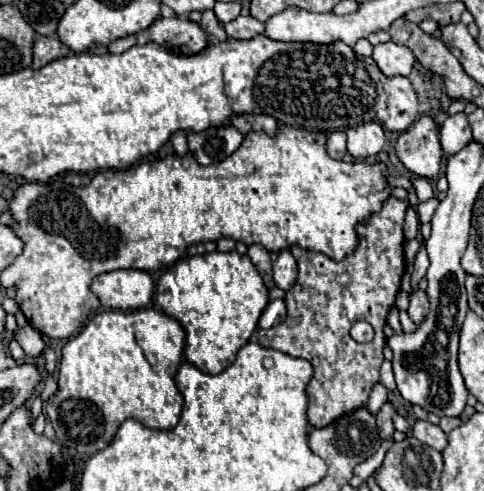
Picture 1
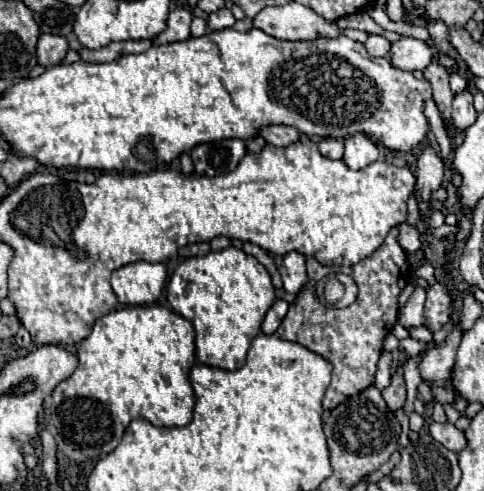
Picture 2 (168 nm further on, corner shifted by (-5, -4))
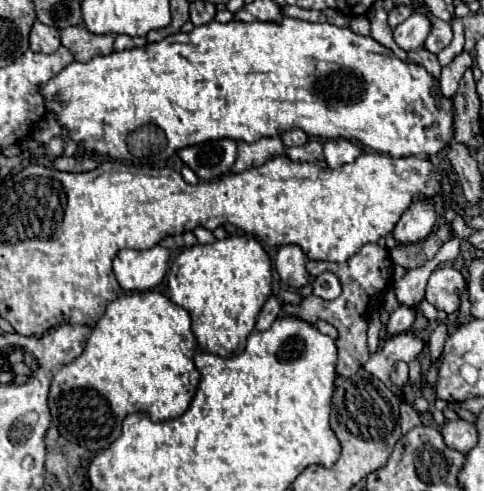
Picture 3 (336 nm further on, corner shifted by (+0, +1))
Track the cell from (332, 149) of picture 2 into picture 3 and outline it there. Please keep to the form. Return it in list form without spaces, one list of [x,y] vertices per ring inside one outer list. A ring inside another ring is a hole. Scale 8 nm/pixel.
[[[309,140],[305,146],[299,148],[287,148],[285,154],[293,160],[303,160],[303,162],[315,162],[323,160],[323,144],[319,140]]]

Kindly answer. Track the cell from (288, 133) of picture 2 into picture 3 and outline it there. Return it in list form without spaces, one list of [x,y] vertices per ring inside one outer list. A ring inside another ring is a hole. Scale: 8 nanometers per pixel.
[[[293,128],[293,130],[285,132],[285,134],[281,134],[281,140],[283,140],[285,148],[291,148],[291,146],[303,146],[309,140],[309,136],[303,130]]]

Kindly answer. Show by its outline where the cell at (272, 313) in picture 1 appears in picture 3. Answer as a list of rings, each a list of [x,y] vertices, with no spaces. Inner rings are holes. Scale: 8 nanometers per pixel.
[[[271,296],[265,302],[265,306],[261,308],[261,314],[257,318],[257,330],[267,330],[277,320],[279,314],[281,314],[281,304],[279,304],[279,300],[275,296]]]

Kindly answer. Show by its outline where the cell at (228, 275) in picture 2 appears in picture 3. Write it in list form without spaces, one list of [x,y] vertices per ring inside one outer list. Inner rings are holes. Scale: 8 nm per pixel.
[[[247,234],[229,236],[213,244],[195,244],[191,248],[181,250],[181,254],[171,264],[167,276],[167,290],[169,290],[169,300],[189,312],[191,330],[199,342],[199,348],[203,352],[229,358],[231,350],[233,354],[239,354],[243,350],[247,336],[255,328],[255,320],[261,306],[271,296],[271,260],[263,250],[263,246],[253,236]]]

